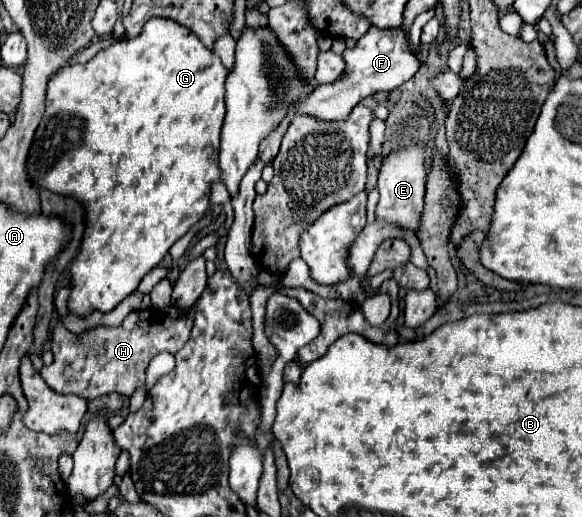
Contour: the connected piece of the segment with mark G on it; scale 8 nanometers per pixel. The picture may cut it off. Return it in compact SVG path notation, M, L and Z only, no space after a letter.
M150 18L142 32L136 38L124 38L116 42L114 46L100 50L92 60L84 64L70 64L58 70L52 80L48 82L48 92L46 92L46 112L44 118L36 130L30 158L28 158L28 176L38 188L48 188L56 194L72 196L86 206L86 232L82 238L82 248L78 258L72 264L72 282L74 290L68 300L68 308L72 314L86 316L94 310L100 312L110 312L116 304L120 304L130 292L136 290L140 280L154 268L158 262L168 254L172 244L180 240L194 224L198 224L208 208L210 208L210 194L212 194L212 184L220 182L220 162L218 162L218 148L220 148L220 130L224 124L224 114L226 114L226 104L224 104L224 80L228 76L226 66L222 64L220 56L204 46L192 30L186 26L180 26L178 22L172 22L170 18Z

